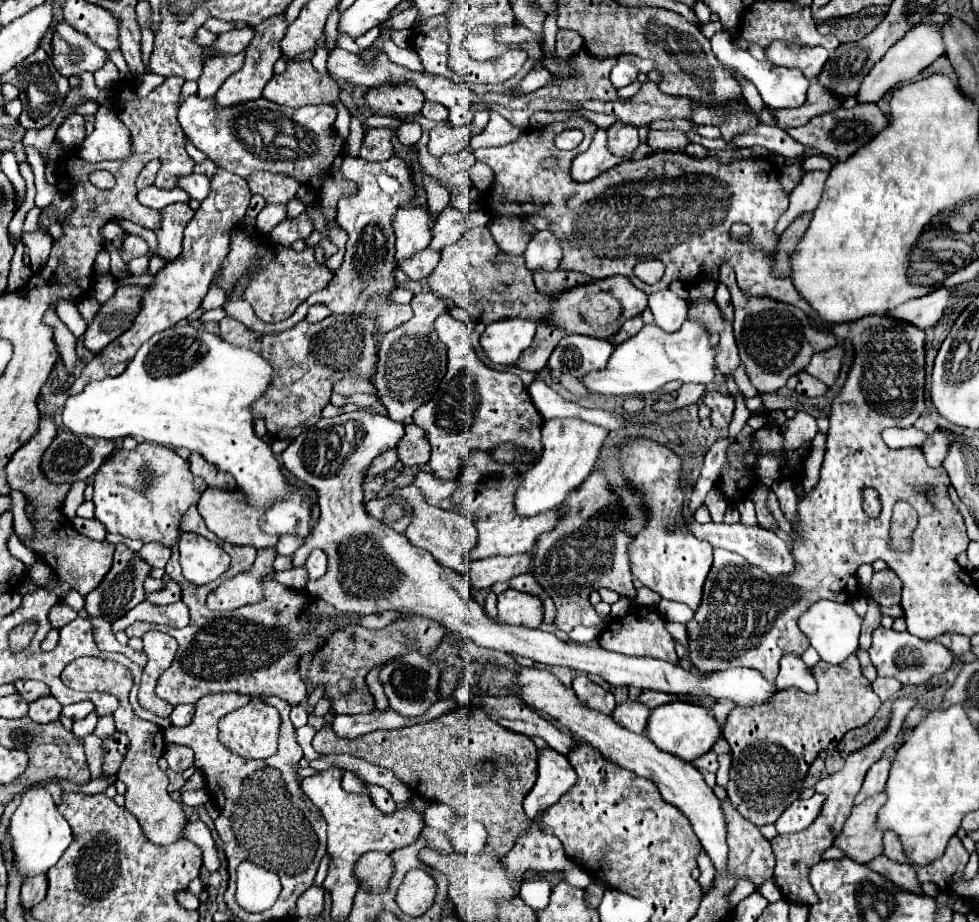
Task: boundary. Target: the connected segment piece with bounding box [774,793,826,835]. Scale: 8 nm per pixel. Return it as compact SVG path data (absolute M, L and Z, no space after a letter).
M814 793L810 799L798 799L798 801L794 801L780 815L780 819L774 823L776 829L782 835L784 833L796 833L796 831L808 829L816 821L816 817L820 815L824 801L826 801L826 795L822 795L822 793Z

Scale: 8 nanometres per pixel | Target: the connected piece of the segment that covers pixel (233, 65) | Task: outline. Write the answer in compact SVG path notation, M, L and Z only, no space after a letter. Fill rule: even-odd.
M244 51L236 55L214 55L204 63L204 71L198 79L198 95L202 99L210 99L216 95L218 87L226 81L228 75L238 71L244 63Z

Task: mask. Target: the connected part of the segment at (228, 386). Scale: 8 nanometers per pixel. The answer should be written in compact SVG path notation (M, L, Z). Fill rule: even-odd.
M176 325L152 335L138 349L134 361L126 367L122 375L90 383L82 393L68 397L64 405L66 409L62 411L62 421L70 431L86 437L120 439L132 435L138 441L200 453L218 471L232 475L248 505L264 513L260 519L260 529L264 533L276 537L294 535L306 539L312 507L318 505L318 491L312 487L290 483L282 473L282 465L274 457L272 449L254 431L252 403L266 395L272 385L272 377L272 365L252 349L232 345L220 335L198 331L190 325Z

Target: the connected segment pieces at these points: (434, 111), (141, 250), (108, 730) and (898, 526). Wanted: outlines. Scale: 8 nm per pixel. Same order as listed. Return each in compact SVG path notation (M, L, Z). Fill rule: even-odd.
M426 101L424 107L422 107L422 115L426 119L432 119L432 121L446 121L448 119L448 109L440 103L430 103Z
M130 235L130 237L124 241L124 247L122 247L122 259L128 263L130 259L142 257L142 255L148 255L148 243L146 243L142 237Z
M108 713L108 715L102 715L102 717L98 719L98 725L96 725L94 733L96 733L100 739L106 739L108 735L112 735L114 729L116 729L116 727L114 727L114 717L112 717L112 713Z
M906 501L894 503L894 515L892 515L892 543L898 549L910 547L910 535L918 523L916 509Z

